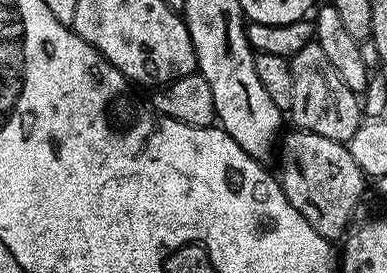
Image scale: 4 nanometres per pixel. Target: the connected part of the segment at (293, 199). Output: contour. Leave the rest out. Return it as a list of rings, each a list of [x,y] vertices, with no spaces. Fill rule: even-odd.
[[[292,129],[286,135],[278,143],[280,188],[286,193],[290,205],[294,205],[294,209],[298,209],[298,213],[310,221],[319,235],[329,241],[336,241],[336,238],[339,240],[349,230],[348,222],[364,195],[364,171],[355,163],[354,157],[343,143],[299,129]]]

